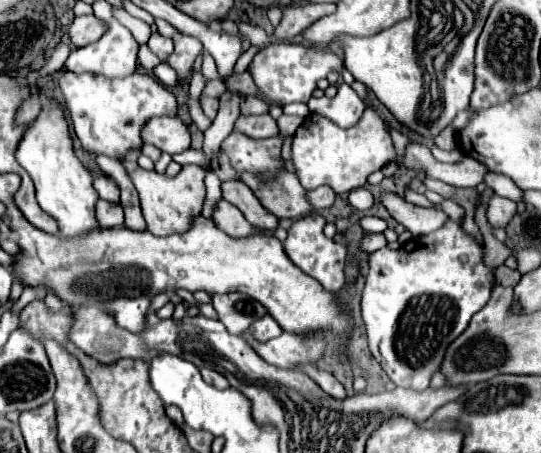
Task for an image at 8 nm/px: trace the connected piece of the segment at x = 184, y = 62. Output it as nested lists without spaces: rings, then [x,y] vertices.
[[[156,18],[155,25],[157,31],[162,34],[168,34],[174,45],[174,53],[168,57],[168,65],[178,73],[180,77],[180,83],[188,83],[190,75],[192,75],[192,65],[194,65],[194,59],[202,53],[202,43],[194,37],[188,37],[188,35],[178,35],[178,32],[163,19]]]

